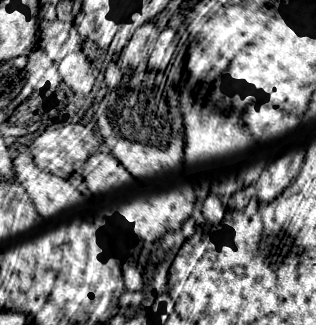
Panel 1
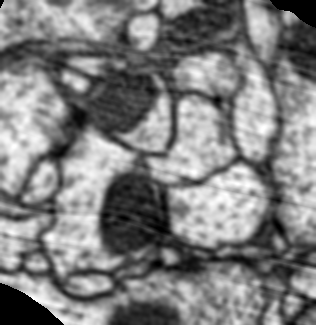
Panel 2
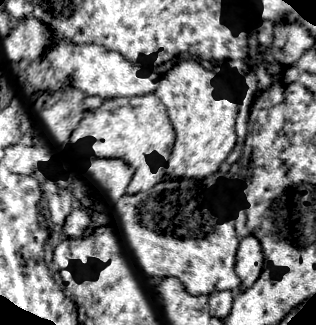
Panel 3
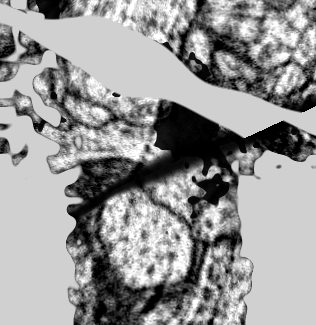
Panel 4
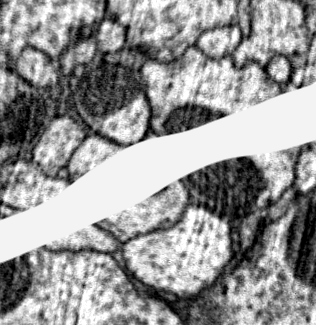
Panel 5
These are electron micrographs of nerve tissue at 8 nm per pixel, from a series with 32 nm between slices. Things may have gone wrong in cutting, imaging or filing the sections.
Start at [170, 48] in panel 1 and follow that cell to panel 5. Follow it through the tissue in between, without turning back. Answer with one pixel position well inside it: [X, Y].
[109, 38]

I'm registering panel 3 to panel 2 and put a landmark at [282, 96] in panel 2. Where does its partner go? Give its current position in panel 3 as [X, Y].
[91, 38]

